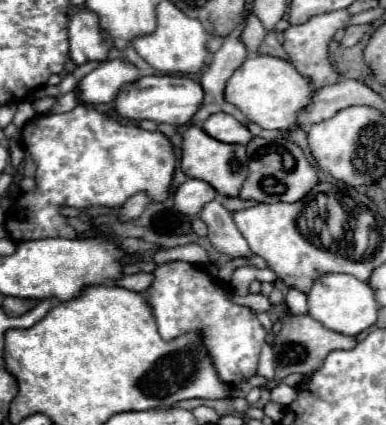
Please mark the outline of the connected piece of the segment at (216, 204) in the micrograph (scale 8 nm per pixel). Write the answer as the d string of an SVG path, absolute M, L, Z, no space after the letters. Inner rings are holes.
M218 197L210 201L200 211L198 217L208 225L208 239L212 247L218 253L222 253L226 259L238 259L238 257L250 259L254 255L242 233L236 229L232 221L232 213L226 207L222 207Z

